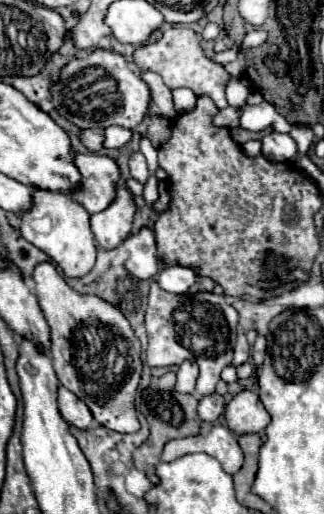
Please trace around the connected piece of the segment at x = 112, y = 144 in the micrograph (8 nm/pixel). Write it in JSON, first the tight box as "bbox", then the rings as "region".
{"bbox":[105,126,133,150],"region":[[[111,126],[105,130],[105,148],[109,148],[109,150],[123,148],[131,138],[133,138],[133,132],[129,128]]]}

